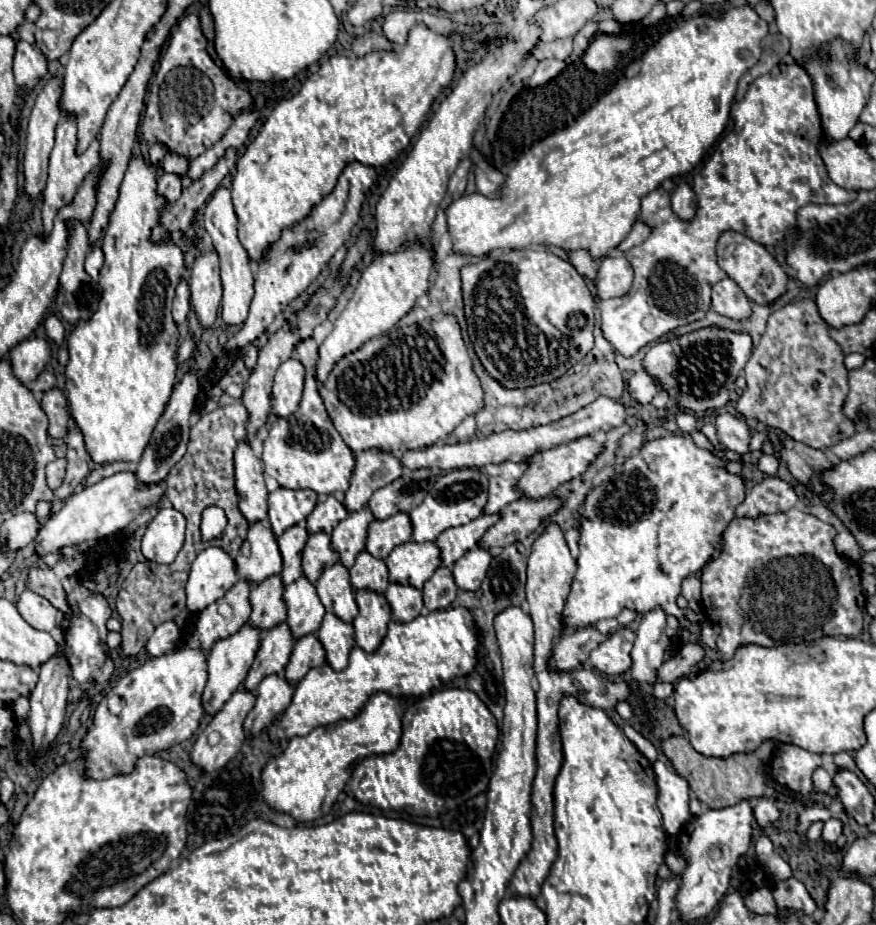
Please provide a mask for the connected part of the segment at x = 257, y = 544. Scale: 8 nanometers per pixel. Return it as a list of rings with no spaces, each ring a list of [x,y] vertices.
[[[257,521],[249,527],[247,541],[241,545],[235,563],[239,575],[253,583],[267,579],[269,575],[281,573],[283,559],[279,553],[277,537],[267,523]]]

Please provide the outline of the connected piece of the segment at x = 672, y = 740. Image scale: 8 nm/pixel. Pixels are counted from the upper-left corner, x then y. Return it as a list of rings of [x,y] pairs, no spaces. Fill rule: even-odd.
[[[669,737],[667,741],[663,741],[661,749],[667,755],[667,759],[673,763],[675,771],[687,779],[689,787],[695,791],[699,801],[703,801],[711,809],[723,809],[729,805],[737,805],[743,799],[751,799],[751,795],[753,797],[773,797],[773,799],[789,799],[789,797],[797,799],[799,797],[797,793],[779,791],[777,787],[767,785],[767,779],[761,773],[761,767],[769,765],[771,757],[775,755],[775,749],[779,749],[779,745],[775,741],[765,741],[751,755],[731,755],[729,759],[715,759],[715,757],[699,755],[685,737]]]

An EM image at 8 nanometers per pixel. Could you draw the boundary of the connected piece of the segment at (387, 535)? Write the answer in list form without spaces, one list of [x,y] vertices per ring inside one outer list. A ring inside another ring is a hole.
[[[397,513],[387,519],[375,519],[369,525],[365,549],[379,559],[385,559],[397,545],[411,539],[411,519],[409,513]]]

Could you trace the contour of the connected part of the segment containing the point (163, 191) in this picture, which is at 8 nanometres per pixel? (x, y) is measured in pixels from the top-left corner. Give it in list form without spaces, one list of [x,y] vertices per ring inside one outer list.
[[[163,173],[157,181],[157,193],[165,199],[165,207],[171,207],[181,197],[181,177]]]

